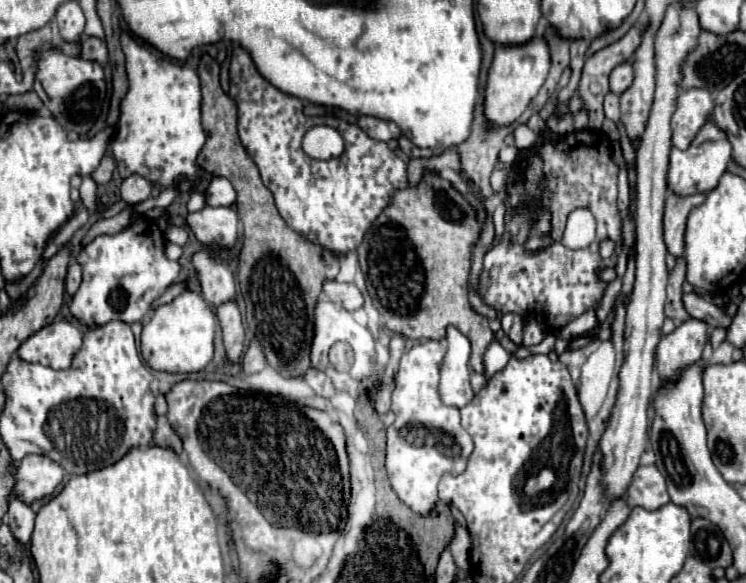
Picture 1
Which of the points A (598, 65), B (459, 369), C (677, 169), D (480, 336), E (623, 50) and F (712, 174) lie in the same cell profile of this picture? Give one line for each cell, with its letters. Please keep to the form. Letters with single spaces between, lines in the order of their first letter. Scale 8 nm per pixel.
A E
B
C F
D

